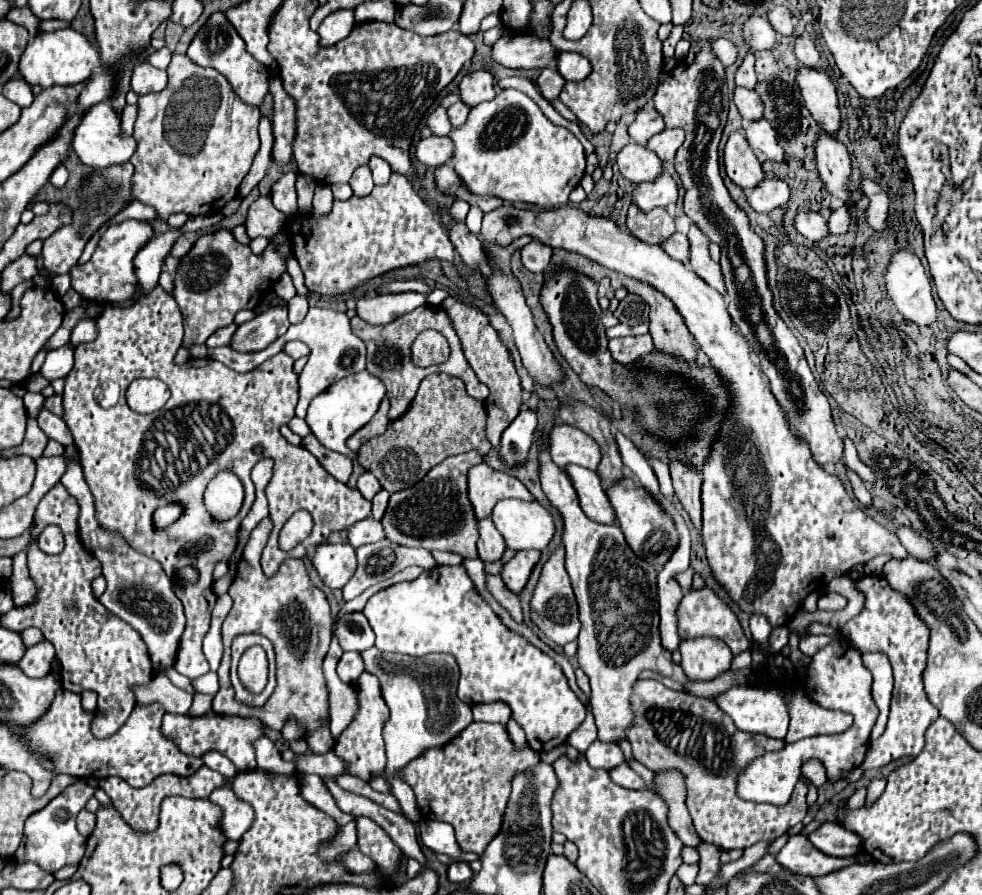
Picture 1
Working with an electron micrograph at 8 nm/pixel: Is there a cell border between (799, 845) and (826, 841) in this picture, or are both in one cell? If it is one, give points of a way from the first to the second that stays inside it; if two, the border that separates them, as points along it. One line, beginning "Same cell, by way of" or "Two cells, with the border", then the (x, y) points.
Two cells, with the border (807, 836), (811, 845), (814, 845), (824, 854), (838, 858), (859, 855)

